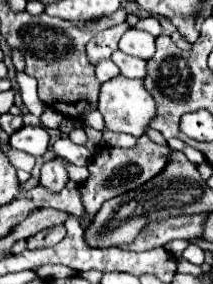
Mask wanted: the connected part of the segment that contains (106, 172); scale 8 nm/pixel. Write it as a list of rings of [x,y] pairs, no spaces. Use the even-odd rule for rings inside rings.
[[[147,135],[139,137],[137,147],[133,147],[133,149],[115,149],[115,147],[101,149],[101,153],[97,157],[93,157],[93,161],[89,165],[89,171],[91,171],[89,179],[79,185],[81,195],[83,195],[83,205],[87,209],[87,219],[91,219],[93,213],[97,213],[97,209],[107,199],[127,193],[135,187],[141,187],[149,179],[159,175],[165,169],[165,163],[167,163],[171,151],[173,151],[171,147],[157,144],[151,141]]]

